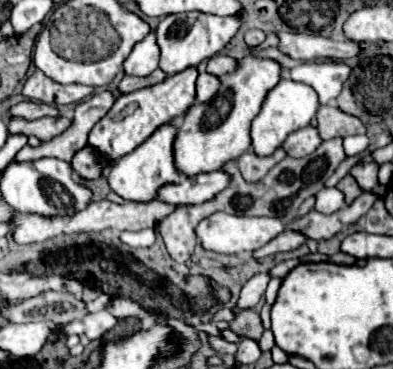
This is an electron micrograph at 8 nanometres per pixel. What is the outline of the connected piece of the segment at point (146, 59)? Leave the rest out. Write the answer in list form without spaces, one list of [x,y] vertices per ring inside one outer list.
[[[152,30],[142,42],[136,42],[134,50],[124,62],[124,72],[134,74],[134,76],[148,76],[152,70],[158,68],[160,60],[160,50],[156,42],[156,32]]]

